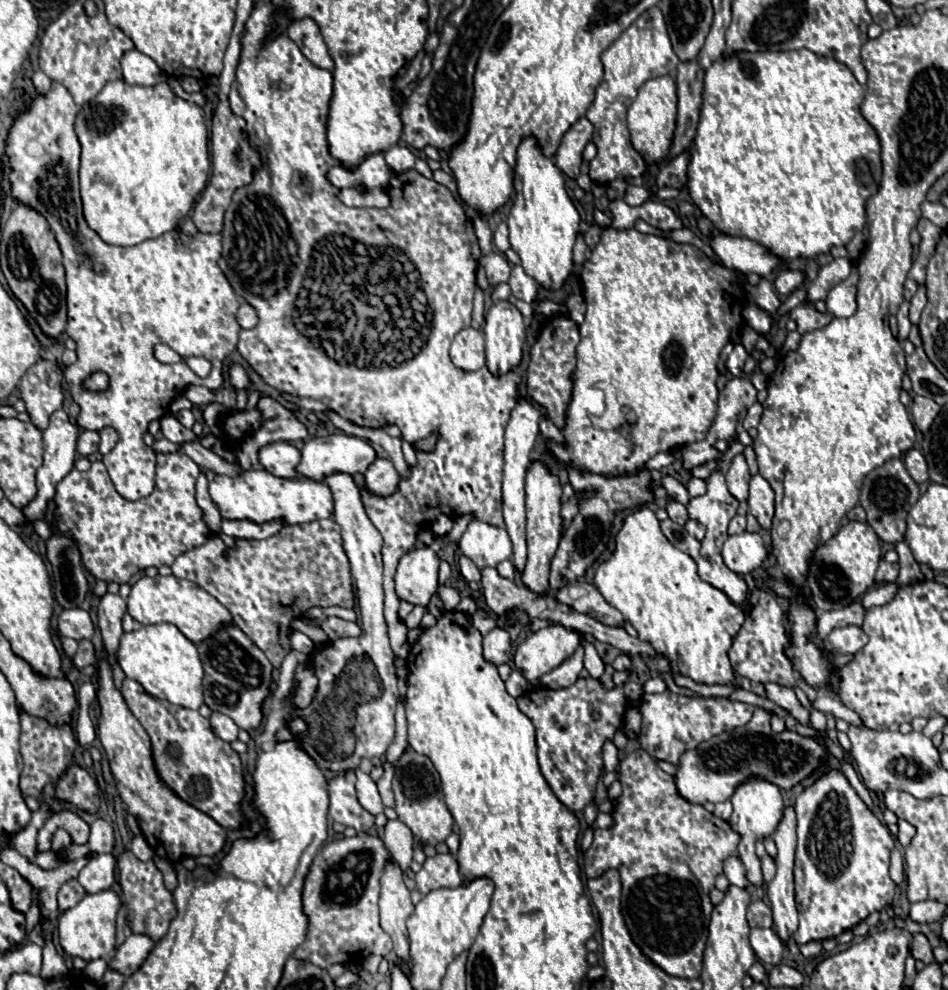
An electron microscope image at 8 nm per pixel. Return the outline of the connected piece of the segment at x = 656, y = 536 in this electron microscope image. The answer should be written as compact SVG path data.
M642 507L624 517L620 531L616 533L616 549L608 561L600 563L594 573L594 585L602 593L602 597L616 607L624 619L638 631L642 641L648 641L656 651L660 651L666 659L672 661L674 669L686 677L692 677L700 683L732 683L732 667L728 661L728 649L744 623L744 615L740 607L728 603L728 597L702 581L696 573L696 563L688 553L676 549L662 533L660 523L652 509Z

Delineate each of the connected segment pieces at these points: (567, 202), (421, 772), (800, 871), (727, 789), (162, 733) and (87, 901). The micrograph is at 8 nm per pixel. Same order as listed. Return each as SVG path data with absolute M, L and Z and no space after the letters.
M524 137L516 151L514 205L508 215L510 245L520 255L524 271L546 289L558 289L572 273L572 247L580 227L580 213L566 193L564 173L546 157L536 137Z
M408 747L396 763L392 789L394 789L394 795L396 795L398 819L412 829L414 841L418 845L420 843L436 845L452 833L454 819L452 819L452 815L450 815L450 811L444 803L444 795L442 795L442 787L440 787L440 775L426 755L420 755L420 753L416 753L414 749Z
M830 769L810 787L806 787L796 803L798 817L798 847L796 847L796 907L800 927L792 935L796 945L806 945L810 941L824 941L838 937L842 931L852 929L860 921L864 921L870 913L882 911L896 893L896 883L888 875L890 865L890 849L894 849L894 839L886 825L878 821L878 817L868 809L868 805L854 791L846 775L838 769Z
M758 707L750 723L744 727L738 727L730 733L720 733L700 743L696 749L684 751L676 763L674 775L678 793L692 803L718 803L730 799L736 785L744 783L752 775L758 775L782 789L790 789L808 777L824 759L824 745L794 731L782 731L780 735L774 735L770 729L770 717L770 711Z
M124 679L122 695L134 717L142 723L152 741L152 759L160 781L182 801L210 815L218 825L238 829L242 823L240 799L244 795L242 763L230 743L218 739L208 719L198 711L154 699L134 679Z
M106 889L104 893L86 895L74 909L68 909L58 919L58 935L60 935L60 947L70 957L80 957L84 961L94 959L110 959L114 953L114 941L116 941L116 915L120 909L120 897Z

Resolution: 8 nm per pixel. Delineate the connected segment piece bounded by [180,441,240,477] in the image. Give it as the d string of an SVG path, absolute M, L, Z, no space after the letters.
M184 443L182 449L192 461L196 461L198 465L202 465L202 469L210 469L214 473L220 473L220 475L238 475L240 473L240 465L238 463L226 463L222 457L218 457L212 449L206 449L202 447L200 443Z

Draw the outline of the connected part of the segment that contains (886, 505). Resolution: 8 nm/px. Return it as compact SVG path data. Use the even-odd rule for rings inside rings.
M890 459L882 467L876 467L872 473L868 473L860 489L860 505L866 511L868 525L884 543L890 545L904 541L908 509L918 501L918 497L920 497L918 483L908 475L902 459Z

